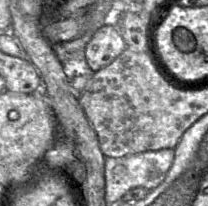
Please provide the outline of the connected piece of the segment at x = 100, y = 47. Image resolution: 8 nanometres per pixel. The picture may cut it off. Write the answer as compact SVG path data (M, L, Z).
M105 24L86 45L86 62L93 72L97 72L111 64L126 48L126 43L116 27Z

